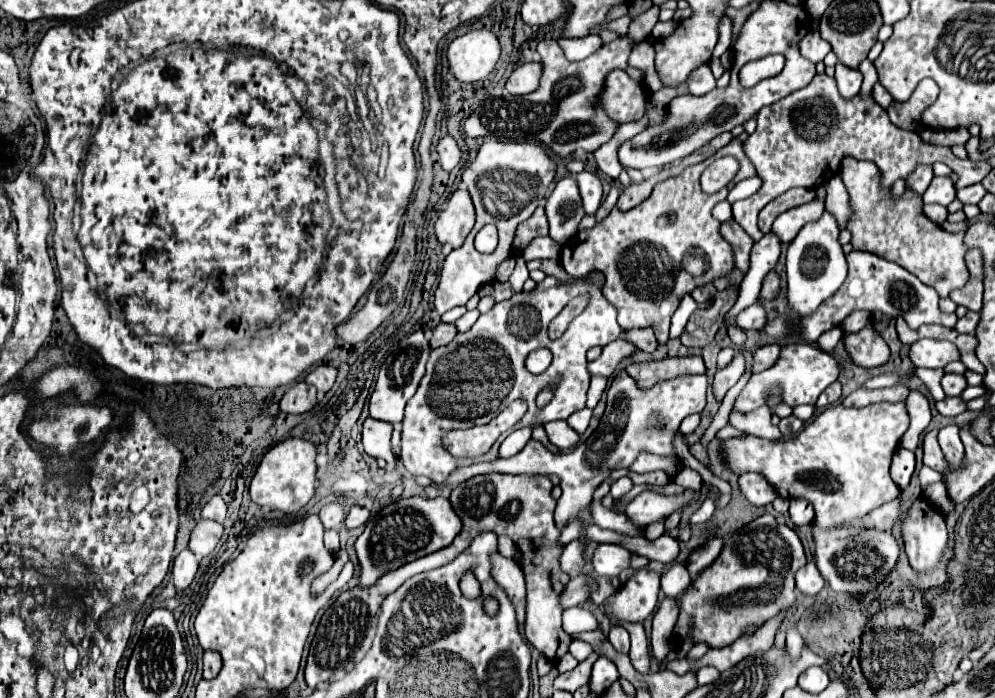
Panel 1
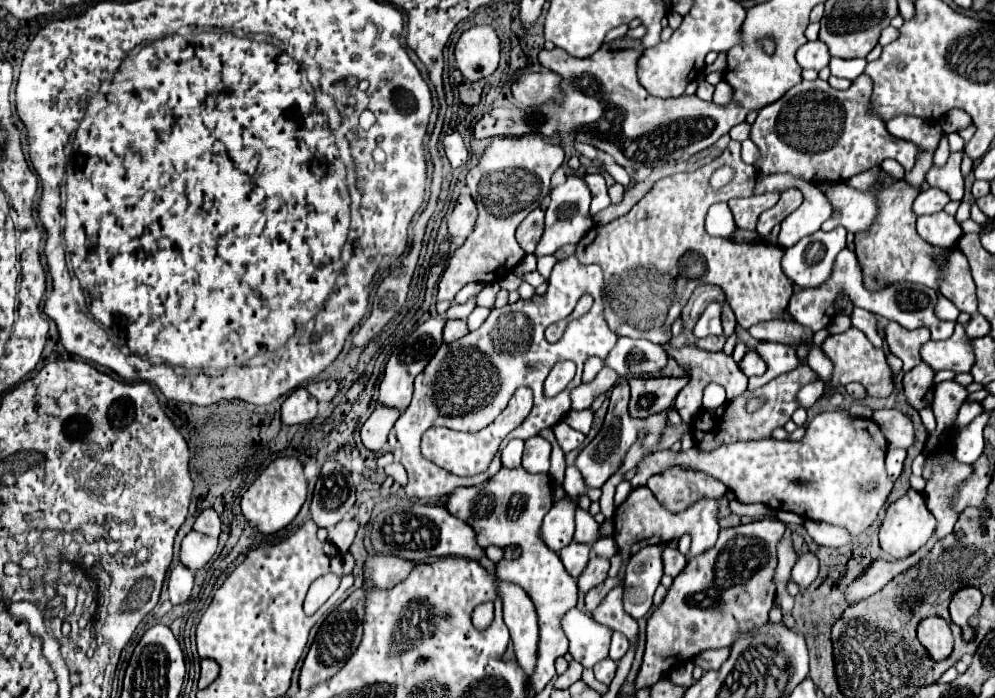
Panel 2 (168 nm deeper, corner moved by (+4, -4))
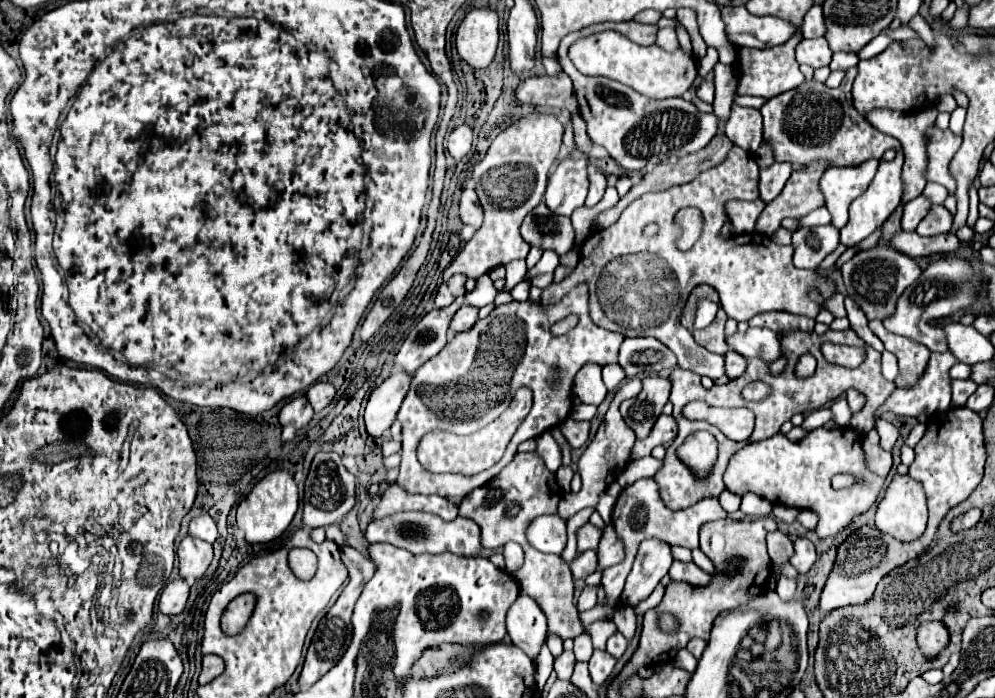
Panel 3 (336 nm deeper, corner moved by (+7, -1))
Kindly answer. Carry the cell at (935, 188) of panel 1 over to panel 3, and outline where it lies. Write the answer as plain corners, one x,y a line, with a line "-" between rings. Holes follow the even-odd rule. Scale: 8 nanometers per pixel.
917,196
915,200
907,202
903,206
903,218
901,218
901,226
905,232
913,232
919,224
919,220
929,212
931,208
931,200
927,196

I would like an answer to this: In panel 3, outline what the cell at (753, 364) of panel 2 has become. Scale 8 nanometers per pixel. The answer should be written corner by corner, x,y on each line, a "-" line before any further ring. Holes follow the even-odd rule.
737,352
725,354
725,372
729,378
739,378
747,370
747,358
743,358

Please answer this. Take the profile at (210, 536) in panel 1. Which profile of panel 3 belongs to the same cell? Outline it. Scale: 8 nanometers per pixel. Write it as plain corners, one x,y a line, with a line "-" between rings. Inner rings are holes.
185,536
177,548
179,556
179,574
187,582
195,582
207,570
213,560
213,546
209,542
197,540
195,536

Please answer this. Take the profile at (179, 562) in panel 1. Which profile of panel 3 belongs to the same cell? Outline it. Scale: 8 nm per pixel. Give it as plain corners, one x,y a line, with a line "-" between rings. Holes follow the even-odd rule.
179,576
163,588
159,598
159,612
167,616
177,616
183,612
187,598
189,598
189,584
185,584
185,580
181,580

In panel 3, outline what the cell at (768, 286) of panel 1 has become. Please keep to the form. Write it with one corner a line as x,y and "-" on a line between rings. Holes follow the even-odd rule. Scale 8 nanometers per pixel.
733,146
721,166
701,172
695,180
663,192
643,194
623,210
613,226
597,230
586,238
575,272
563,282
545,288
539,302
555,304
563,292
567,294
575,284
587,282
591,294
591,318
597,326
623,336
653,336
671,348
679,364
683,364
679,368
709,378
725,376
724,356
711,353
693,342
691,332
685,328
681,330
679,324
685,298
697,284
711,284
719,292
721,302
727,302
727,316
737,322
748,322
753,316
771,310
815,318
821,308
809,300
807,290
811,286
819,288
825,300
837,292
835,286
817,272
793,266
792,245
781,246
775,242
773,245
770,237
757,233
736,235
728,240
721,238
721,226
727,220
725,200
755,200
759,196
757,182
759,166
755,158
743,148
-
685,206
697,206
701,210
703,230
695,246
681,252
676,246
681,229
675,224
674,217
677,210
-
647,224
657,224
657,234
645,236
643,230
-
647,264
651,264
653,270
643,268

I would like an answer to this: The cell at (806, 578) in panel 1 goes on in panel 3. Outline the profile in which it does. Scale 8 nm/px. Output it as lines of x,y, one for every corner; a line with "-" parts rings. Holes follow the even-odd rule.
797,538
795,540
795,554
789,560
799,574
807,574
811,566
815,564
815,546
807,538

